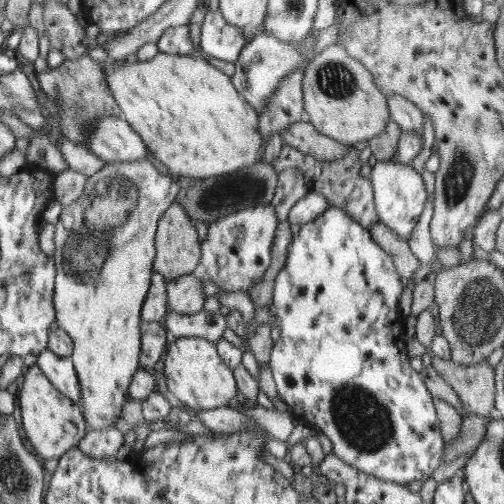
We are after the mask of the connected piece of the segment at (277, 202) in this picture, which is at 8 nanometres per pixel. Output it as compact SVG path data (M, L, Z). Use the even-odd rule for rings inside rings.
M287 168L278 174L276 192L271 205L280 222L288 221L290 210L308 191L304 174L298 168Z

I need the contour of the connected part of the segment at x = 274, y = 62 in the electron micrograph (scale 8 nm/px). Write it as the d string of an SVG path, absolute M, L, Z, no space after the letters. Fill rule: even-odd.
M311 30L309 36L298 43L282 43L269 33L260 32L244 48L235 62L235 73L231 78L236 90L239 90L258 114L264 106L267 106L267 100L274 95L276 87L280 85L280 79L298 69L308 59L317 34L318 31Z

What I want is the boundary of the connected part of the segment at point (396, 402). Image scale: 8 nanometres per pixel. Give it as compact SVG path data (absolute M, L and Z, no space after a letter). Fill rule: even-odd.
M328 206L328 210L324 210L324 214L301 225L299 233L293 236L288 248L286 264L279 276L276 277L272 309L275 320L278 320L278 326L280 326L280 337L272 345L269 366L279 391L279 398L287 404L289 411L301 422L328 436L334 449L333 454L337 458L354 469L358 469L360 473L407 487L410 482L431 479L434 471L443 464L445 442L441 433L440 421L436 416L433 396L426 388L426 383L419 372L410 367L410 359L401 360L401 358L406 358L406 350L398 348L398 344L395 343L398 335L404 332L404 319L399 313L399 300L403 290L400 274L396 272L392 258L374 241L370 230L356 222L344 210L336 206Z

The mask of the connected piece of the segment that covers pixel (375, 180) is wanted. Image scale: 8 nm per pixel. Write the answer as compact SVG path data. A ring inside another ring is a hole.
M392 160L377 161L372 167L370 174L371 188L373 189L373 197L375 202L376 214L379 216L379 220L384 223L392 232L396 232L402 240L407 240L412 234L418 220L420 220L420 214L424 210L424 204L427 200L426 186L422 175L416 171L411 165L398 164Z

